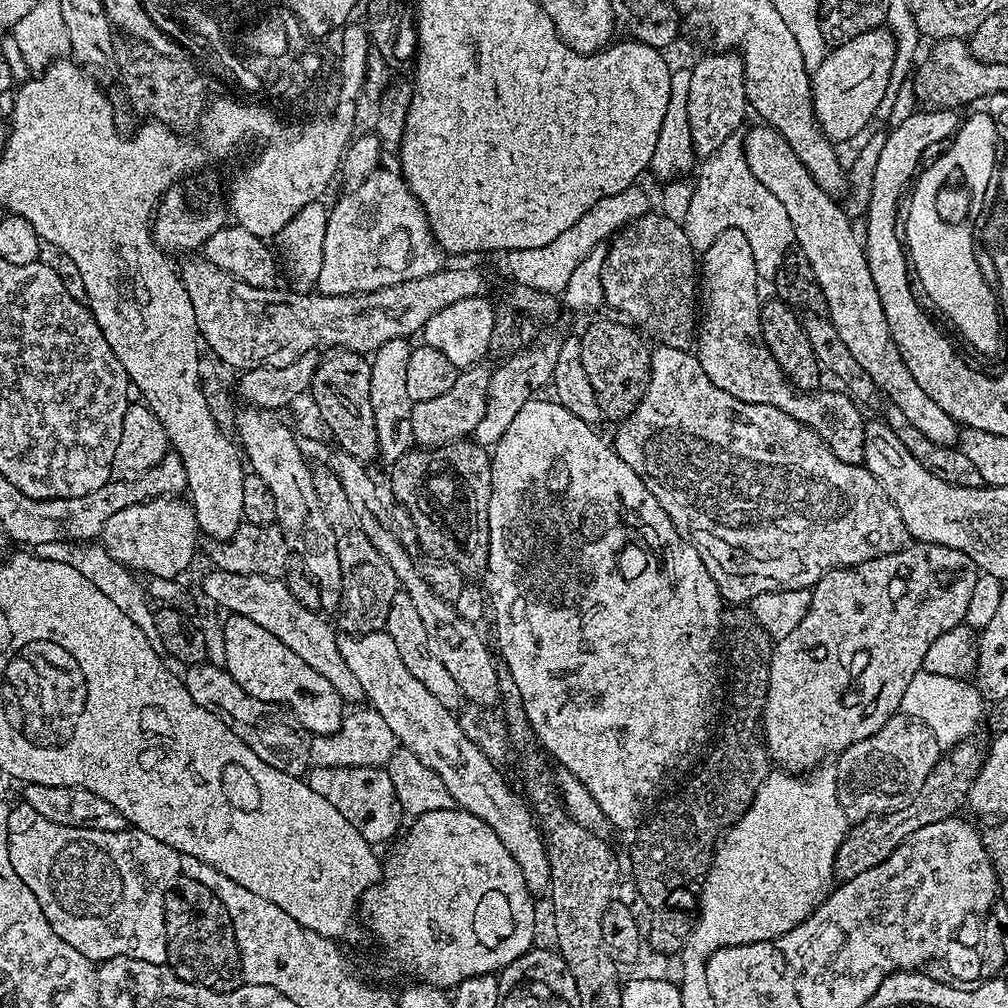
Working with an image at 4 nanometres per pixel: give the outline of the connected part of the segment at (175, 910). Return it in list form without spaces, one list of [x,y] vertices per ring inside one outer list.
[[[181,874],[164,893],[164,921],[168,943],[168,963],[174,975],[188,983],[229,990],[241,985],[240,955],[236,927],[223,899],[200,880]]]

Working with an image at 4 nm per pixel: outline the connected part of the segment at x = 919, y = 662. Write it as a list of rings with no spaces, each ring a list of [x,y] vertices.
[[[912,542],[888,556],[877,556],[875,560],[866,560],[863,564],[855,566],[836,566],[831,572],[824,573],[816,587],[811,589],[812,601],[806,610],[806,618],[802,618],[802,622],[798,622],[798,626],[794,626],[794,630],[790,630],[786,638],[775,641],[772,661],[768,663],[768,693],[762,709],[762,739],[764,747],[768,749],[771,763],[793,774],[811,773],[813,769],[827,761],[824,759],[831,752],[833,754],[843,752],[854,742],[874,734],[891,716],[897,715],[901,711],[900,703],[906,686],[924,667],[924,659],[930,644],[945,632],[964,624],[966,606],[970,604],[970,593],[974,590],[977,575],[975,562],[966,558],[962,550],[923,542]]]

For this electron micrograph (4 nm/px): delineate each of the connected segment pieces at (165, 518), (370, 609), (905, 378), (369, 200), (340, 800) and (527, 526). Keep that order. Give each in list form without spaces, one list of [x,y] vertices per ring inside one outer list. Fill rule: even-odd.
[[[157,496],[155,500],[147,500],[141,504],[134,504],[132,506],[126,506],[126,510],[118,510],[118,514],[114,514],[110,518],[110,522],[106,522],[104,531],[102,533],[102,545],[108,551],[114,559],[116,559],[120,564],[125,566],[133,566],[132,564],[137,564],[142,571],[148,572],[149,577],[162,576],[165,578],[176,578],[179,577],[179,572],[184,572],[192,564],[192,555],[196,552],[196,536],[198,537],[197,522],[195,518],[195,510],[192,505],[180,498],[173,498],[172,496]]]
[[[357,526],[349,532],[340,532],[336,537],[338,562],[342,582],[340,583],[339,611],[344,611],[340,624],[348,634],[363,634],[365,632],[379,632],[388,623],[390,602],[398,590],[398,581],[394,570],[386,562],[383,554],[370,542],[363,527]]]
[[[760,126],[760,177],[758,177],[758,181],[762,182],[762,185],[766,186],[786,208],[793,226],[795,243],[798,246],[800,243],[799,251],[807,258],[808,265],[811,266],[814,278],[820,287],[823,307],[825,309],[828,307],[826,316],[831,320],[835,330],[838,330],[839,337],[846,344],[855,361],[876,383],[879,391],[885,397],[888,395],[887,403],[898,406],[898,410],[902,410],[902,414],[906,414],[906,418],[910,422],[910,426],[914,426],[914,430],[926,434],[926,438],[930,438],[930,442],[940,444],[943,448],[953,447],[960,439],[961,429],[958,427],[956,419],[950,414],[946,414],[946,410],[942,410],[942,406],[938,406],[938,402],[934,402],[934,398],[930,398],[930,394],[926,394],[926,390],[922,390],[922,386],[918,386],[918,382],[914,382],[910,370],[906,370],[906,364],[902,362],[898,348],[894,346],[892,335],[886,326],[885,314],[874,286],[874,280],[870,278],[868,260],[864,257],[862,240],[857,229],[856,232],[852,229],[847,214],[835,204],[837,201],[817,186],[806,166],[799,161],[794,150],[781,139],[781,135],[767,126]]]
[[[381,166],[351,187],[349,192],[337,198],[336,205],[328,208],[326,242],[322,242],[322,268],[318,270],[315,286],[319,295],[349,296],[359,292],[373,292],[398,282],[426,278],[426,274],[434,274],[445,267],[445,257],[428,229],[424,208],[416,201],[416,196],[408,189],[399,171],[392,169],[391,172],[387,166]]]
[[[316,766],[306,776],[310,790],[314,794],[322,794],[334,810],[348,824],[354,825],[362,834],[365,845],[377,846],[383,840],[391,841],[396,831],[399,833],[400,819],[405,819],[405,812],[400,809],[398,794],[394,794],[394,782],[390,782],[390,774],[384,768],[326,768]]]
[[[540,398],[528,399],[518,414],[515,415],[510,426],[507,427],[506,432],[502,434],[501,440],[496,443],[490,452],[492,457],[492,493],[490,494],[490,506],[488,507],[490,542],[488,543],[488,571],[486,573],[488,584],[486,583],[486,596],[490,601],[490,616],[496,619],[497,645],[495,644],[495,647],[498,649],[498,656],[502,661],[503,667],[510,670],[514,683],[518,686],[518,694],[522,694],[522,706],[526,710],[526,718],[530,718],[530,726],[532,727],[535,739],[542,745],[543,751],[549,757],[552,755],[561,764],[562,767],[560,768],[565,773],[574,776],[590,792],[590,797],[594,798],[598,806],[601,807],[603,814],[609,820],[613,829],[629,828],[629,830],[632,830],[645,819],[646,813],[649,811],[648,803],[655,798],[656,791],[660,788],[660,783],[671,772],[676,772],[679,768],[689,767],[688,769],[691,769],[697,763],[698,757],[705,751],[706,745],[709,743],[708,711],[712,708],[712,691],[716,688],[716,639],[719,636],[721,639],[722,636],[722,601],[720,591],[714,582],[714,578],[710,578],[710,570],[706,570],[702,558],[699,557],[698,550],[672,525],[672,520],[666,514],[666,510],[662,510],[662,506],[658,506],[658,498],[654,498],[654,494],[650,494],[650,490],[646,490],[642,478],[638,474],[634,474],[634,470],[630,470],[630,466],[626,466],[626,462],[622,462],[622,458],[616,452],[615,447],[609,441],[607,444],[596,433],[597,429],[593,425],[582,422],[582,418],[574,418],[574,414],[570,414],[570,410],[566,410],[561,404],[556,403],[555,399],[537,399]]]

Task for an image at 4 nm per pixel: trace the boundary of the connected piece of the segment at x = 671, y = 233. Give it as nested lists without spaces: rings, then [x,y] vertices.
[[[649,214],[625,224],[608,244],[608,253],[601,268],[601,284],[607,306],[609,304],[625,312],[637,329],[643,330],[649,337],[657,336],[663,347],[684,350],[691,340],[693,343],[698,332],[698,256],[677,221],[663,214]]]

